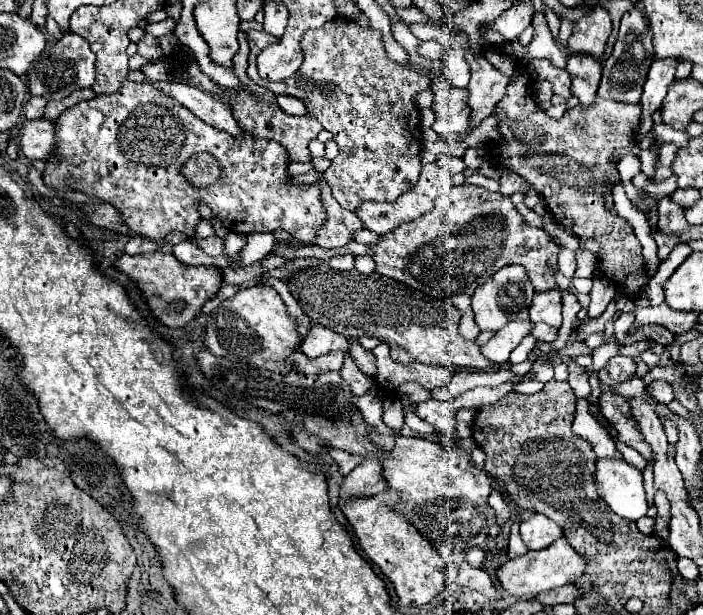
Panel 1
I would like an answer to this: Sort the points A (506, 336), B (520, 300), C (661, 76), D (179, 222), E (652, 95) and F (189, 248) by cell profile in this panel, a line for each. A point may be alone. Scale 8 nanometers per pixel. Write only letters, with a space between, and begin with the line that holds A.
A
B
C E
D
F

